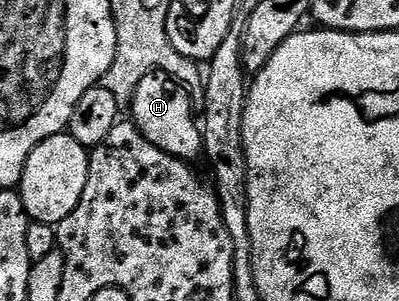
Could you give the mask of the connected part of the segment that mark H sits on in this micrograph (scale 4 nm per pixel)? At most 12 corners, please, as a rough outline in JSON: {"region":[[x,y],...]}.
{"region":[[167,72],[143,76],[131,121],[155,148],[190,164],[202,127]]}

